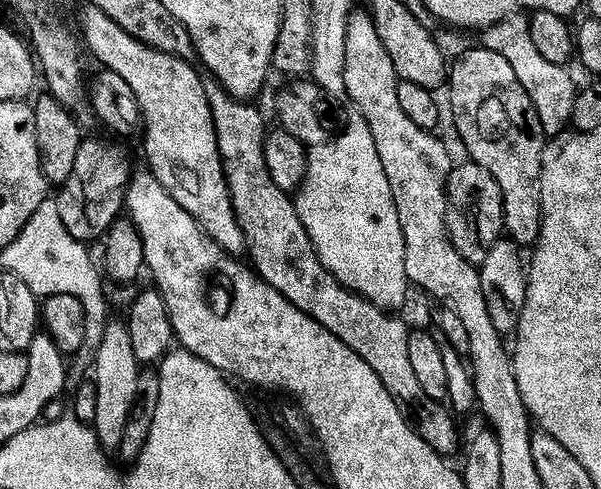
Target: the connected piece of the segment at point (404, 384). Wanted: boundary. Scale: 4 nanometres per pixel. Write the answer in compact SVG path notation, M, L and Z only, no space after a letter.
M210 77L204 78L203 88L205 89L205 97L211 106L213 113L213 121L215 122L215 132L217 133L217 149L219 156L223 162L223 172L225 173L225 181L229 189L229 197L233 201L233 209L235 210L235 219L241 225L241 233L243 234L243 246L245 248L246 258L249 260L250 266L253 268L256 276L262 279L263 282L270 285L273 289L277 289L287 300L297 309L301 309L301 313L312 315L316 321L322 325L329 333L336 335L341 341L345 341L345 345L349 345L349 349L353 349L353 353L357 353L357 357L361 357L365 361L365 365L369 365L369 369L373 369L373 373L377 373L377 377L381 377L381 385L385 385L385 389L389 389L389 397L393 397L393 401L397 401L397 409L401 409L401 417L405 417L405 421L409 421L411 428L421 436L429 446L434 449L437 454L444 457L451 457L451 454L459 447L459 431L455 428L455 419L449 412L443 408L444 404L440 400L429 397L425 393L425 389L421 389L421 385L417 381L417 376L413 374L411 362L409 362L409 328L403 322L398 314L392 313L390 310L378 307L377 304L369 302L363 295L357 294L356 291L351 291L347 287L342 287L340 283L333 277L333 273L329 273L325 269L325 265L321 265L321 261L315 256L313 245L309 241L309 233L305 233L305 229L301 225L301 217L297 217L297 209L293 202L292 196L288 192L282 191L277 185L273 185L273 177L269 177L267 166L265 165L265 149L263 148L263 137L265 134L265 126L263 127L263 115L254 106L251 101L235 99L229 92L217 82L216 79Z

